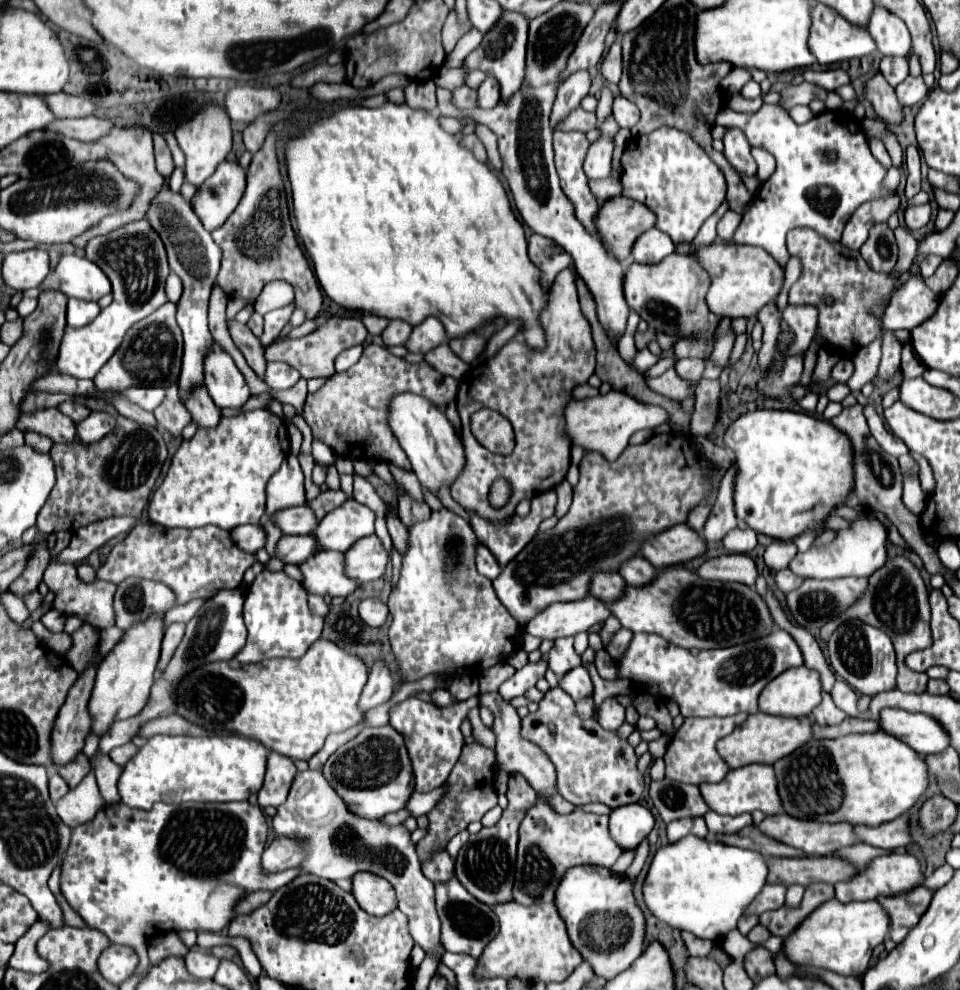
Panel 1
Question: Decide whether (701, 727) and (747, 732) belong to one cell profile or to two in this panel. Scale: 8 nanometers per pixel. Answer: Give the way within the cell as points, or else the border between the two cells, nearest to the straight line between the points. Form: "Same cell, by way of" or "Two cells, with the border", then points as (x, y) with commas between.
Two cells, with the border (730, 769), (716, 751), (717, 742), (721, 738), (728, 736), (735, 728), (738, 728), (747, 719), (748, 715)

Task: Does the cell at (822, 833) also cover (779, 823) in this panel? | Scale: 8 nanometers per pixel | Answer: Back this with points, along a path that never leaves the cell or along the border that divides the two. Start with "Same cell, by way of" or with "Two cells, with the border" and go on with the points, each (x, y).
Same cell, by way of (817, 832)

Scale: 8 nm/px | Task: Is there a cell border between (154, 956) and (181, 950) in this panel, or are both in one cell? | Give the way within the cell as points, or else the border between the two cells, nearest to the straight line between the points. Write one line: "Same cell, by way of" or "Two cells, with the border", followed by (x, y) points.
Same cell, by way of (180, 949)

